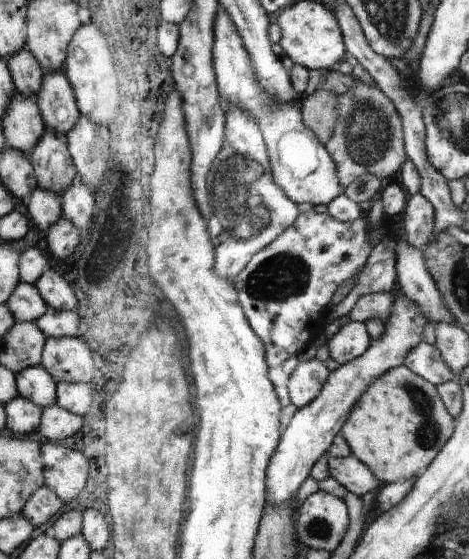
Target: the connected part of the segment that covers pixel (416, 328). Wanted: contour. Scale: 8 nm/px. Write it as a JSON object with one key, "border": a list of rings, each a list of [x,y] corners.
{"border":[[[402,291],[395,293],[393,298],[390,319],[388,323],[384,323],[384,335],[372,341],[364,356],[349,364],[340,365],[329,373],[317,399],[298,409],[290,419],[286,431],[282,433],[281,445],[269,463],[266,504],[285,504],[286,501],[294,499],[304,480],[311,475],[314,463],[322,455],[327,455],[332,440],[341,433],[353,409],[374,381],[399,365],[404,365],[409,353],[424,339],[424,327],[430,323],[430,317],[426,317],[425,310],[416,301],[410,301],[410,297],[406,297]]]}

